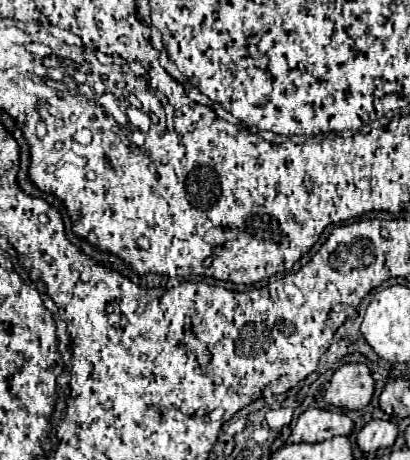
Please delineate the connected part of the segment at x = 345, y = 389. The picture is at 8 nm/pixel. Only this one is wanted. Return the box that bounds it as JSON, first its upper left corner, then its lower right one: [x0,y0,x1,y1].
[325,364,375,410]

